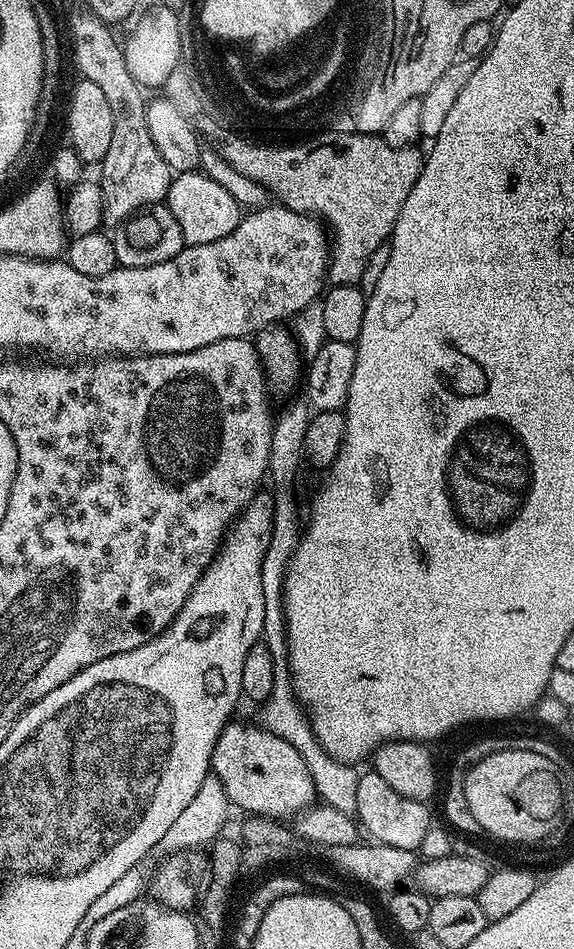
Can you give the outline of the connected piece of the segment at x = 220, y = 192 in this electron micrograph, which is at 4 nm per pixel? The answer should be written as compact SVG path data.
M203 170L175 173L168 191L167 206L170 214L178 221L182 230L185 245L218 242L218 238L226 238L230 230L240 225L242 205L223 186L218 186L214 178L210 178Z

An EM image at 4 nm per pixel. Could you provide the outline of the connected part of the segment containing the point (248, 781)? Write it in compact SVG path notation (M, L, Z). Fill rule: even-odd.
M230 722L222 730L222 734L214 746L210 769L211 775L217 776L221 780L228 796L229 805L236 807L237 804L242 811L248 812L244 814L265 818L282 818L280 816L284 814L295 816L305 808L311 808L317 799L317 793L314 780L310 776L310 770L307 769L306 762L302 760L301 754L298 754L298 751L290 746L290 742L276 737L257 723L236 723Z

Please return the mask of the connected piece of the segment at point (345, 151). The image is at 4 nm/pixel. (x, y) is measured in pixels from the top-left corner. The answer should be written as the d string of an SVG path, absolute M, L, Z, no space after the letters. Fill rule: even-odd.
M370 132L361 136L328 136L296 151L283 152L254 146L254 142L235 140L227 133L213 133L208 140L238 174L246 174L246 178L258 182L271 195L273 192L283 207L309 213L323 221L330 233L327 279L332 284L359 285L363 281L370 258L389 243L398 214L402 214L402 206L406 206L406 198L410 198L410 190L414 190L414 182L418 182L426 159L419 147L395 148L384 141L383 135Z

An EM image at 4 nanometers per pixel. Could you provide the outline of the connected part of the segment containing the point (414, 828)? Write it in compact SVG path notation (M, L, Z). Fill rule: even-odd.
M375 770L360 776L357 792L357 812L355 819L359 827L369 832L371 839L377 844L386 846L398 846L398 850L410 850L416 852L426 835L426 830L434 827L432 812L429 805L422 800L414 798L402 798Z

